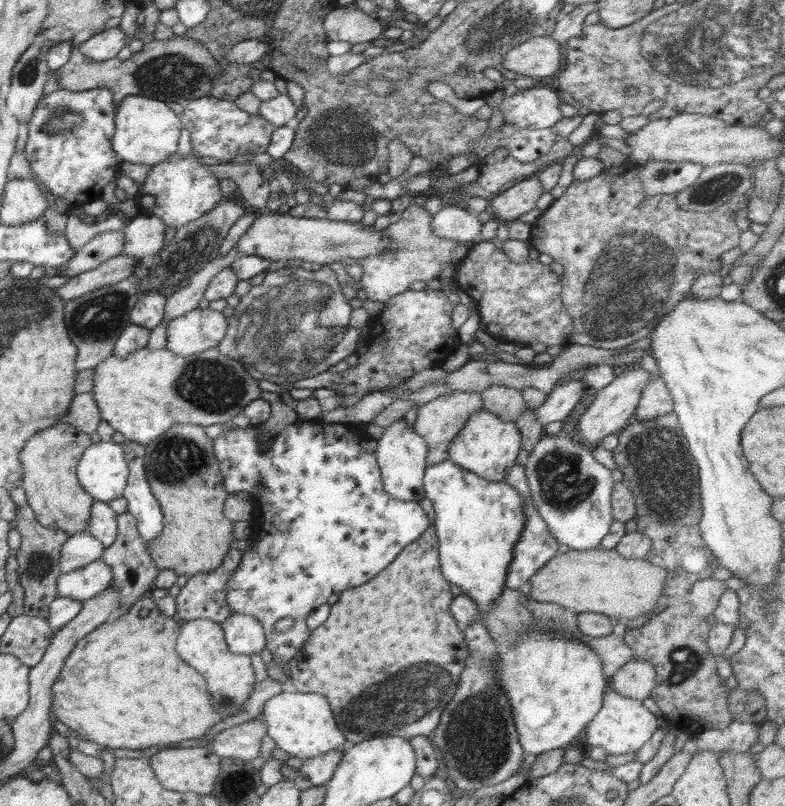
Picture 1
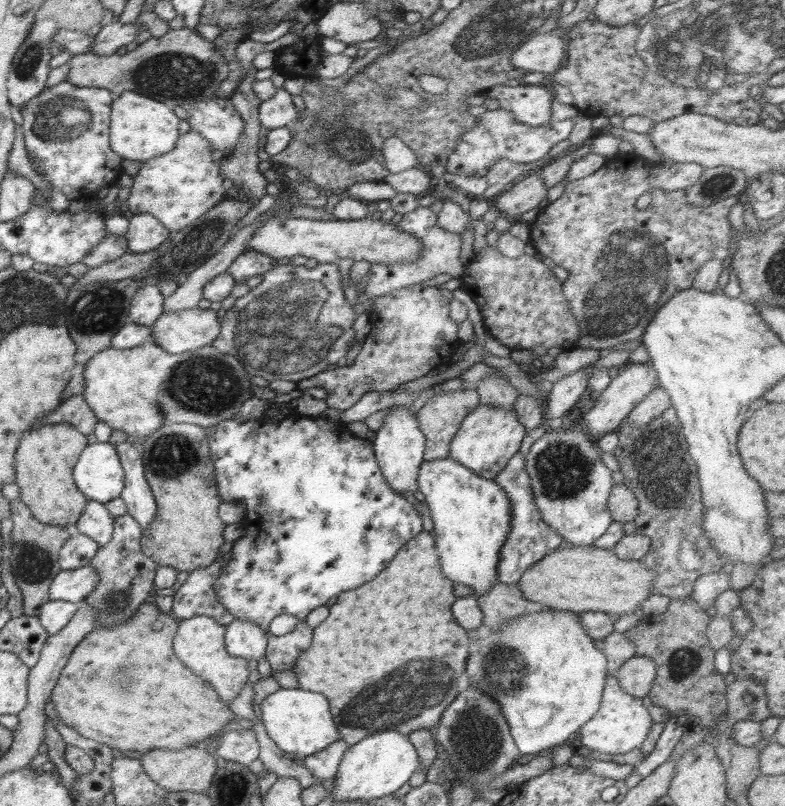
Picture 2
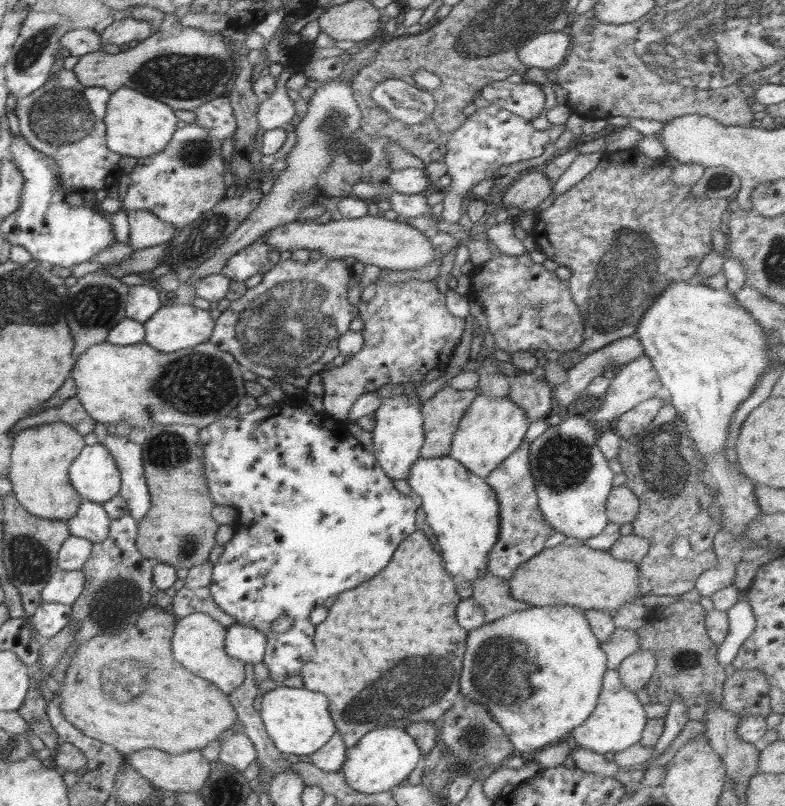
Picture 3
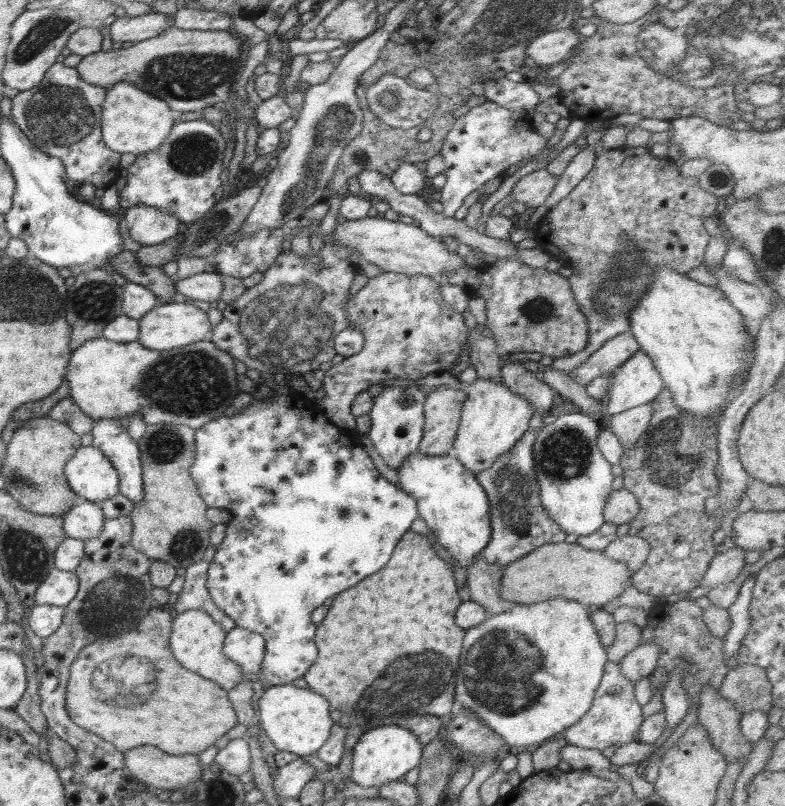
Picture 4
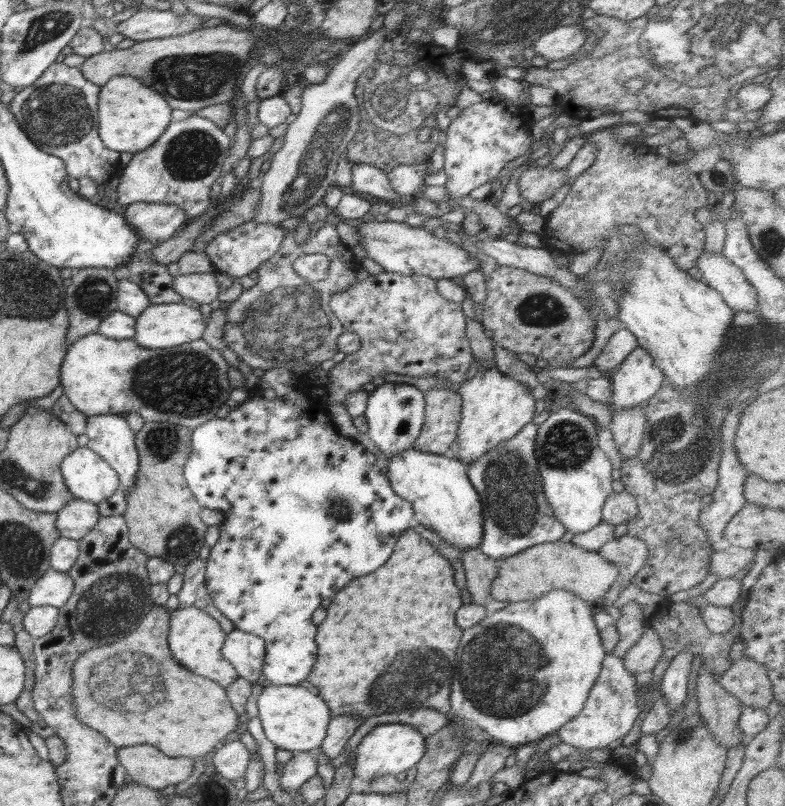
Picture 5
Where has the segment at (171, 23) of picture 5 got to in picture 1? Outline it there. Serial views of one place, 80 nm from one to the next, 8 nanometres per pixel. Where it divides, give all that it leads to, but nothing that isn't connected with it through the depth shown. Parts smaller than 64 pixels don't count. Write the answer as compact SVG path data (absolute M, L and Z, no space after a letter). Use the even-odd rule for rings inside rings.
M117 27L105 28L100 34L95 34L80 44L78 50L84 58L98 63L116 58L118 52L126 46L126 34L120 27Z

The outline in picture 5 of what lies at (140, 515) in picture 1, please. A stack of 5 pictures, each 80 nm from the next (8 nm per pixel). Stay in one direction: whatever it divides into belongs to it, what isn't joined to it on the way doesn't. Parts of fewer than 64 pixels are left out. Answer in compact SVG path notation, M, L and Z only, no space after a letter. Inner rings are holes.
M101 414L87 418L87 447L101 456L118 474L124 492L132 492L139 469L135 433L121 415Z

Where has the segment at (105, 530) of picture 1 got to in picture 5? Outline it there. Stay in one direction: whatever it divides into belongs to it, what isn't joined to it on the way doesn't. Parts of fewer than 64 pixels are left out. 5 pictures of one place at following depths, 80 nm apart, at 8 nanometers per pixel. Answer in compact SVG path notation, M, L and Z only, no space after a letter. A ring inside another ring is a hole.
M76 498L68 502L57 514L56 528L58 528L61 537L78 542L96 526L96 522L100 520L101 516L98 506Z

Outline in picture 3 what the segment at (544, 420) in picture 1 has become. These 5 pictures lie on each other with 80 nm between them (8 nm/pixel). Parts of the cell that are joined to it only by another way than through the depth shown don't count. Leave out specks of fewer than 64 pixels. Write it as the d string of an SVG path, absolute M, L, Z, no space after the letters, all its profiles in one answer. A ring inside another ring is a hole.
M632 336L619 338L600 350L587 353L580 362L567 370L565 382L553 388L555 406L552 413L574 403L594 377L613 373L627 362L644 355L643 352L641 342Z

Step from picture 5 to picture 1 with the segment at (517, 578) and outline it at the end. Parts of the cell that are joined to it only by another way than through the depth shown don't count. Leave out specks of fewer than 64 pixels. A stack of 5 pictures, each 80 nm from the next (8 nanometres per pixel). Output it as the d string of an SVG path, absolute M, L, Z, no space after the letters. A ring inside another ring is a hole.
M594 548L594 550L570 550L569 552L564 552L561 554L558 552L554 558L548 560L548 562L544 563L544 566L540 567L540 570L537 570L531 577L530 577L530 584L531 584L531 596L532 600L538 602L552 602L560 605L562 608L575 613L577 616L580 613L584 612L594 612L596 614L602 614L608 617L612 621L628 621L634 620L634 618L640 618L642 616L646 616L648 613L652 613L652 616L655 615L656 601L660 596L663 594L663 588L666 586L666 582L668 580L668 572L665 568L660 568L651 562L648 562L645 558L642 559L626 559L623 558L615 549L604 549L604 548Z

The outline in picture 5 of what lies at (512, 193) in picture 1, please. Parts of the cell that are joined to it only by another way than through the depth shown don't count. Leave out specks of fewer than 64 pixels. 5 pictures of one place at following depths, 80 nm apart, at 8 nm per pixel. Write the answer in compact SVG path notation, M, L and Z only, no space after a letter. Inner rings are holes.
M549 165L529 166L519 177L519 197L537 207L542 201L554 196L554 193L565 185L566 179L565 169L556 170Z

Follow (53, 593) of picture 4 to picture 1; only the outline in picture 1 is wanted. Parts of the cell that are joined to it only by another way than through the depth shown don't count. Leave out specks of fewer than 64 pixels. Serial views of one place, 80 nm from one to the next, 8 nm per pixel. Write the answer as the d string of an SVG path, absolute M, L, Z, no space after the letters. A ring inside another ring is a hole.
M102 558L86 566L61 573L57 578L58 597L85 601L109 588L112 582L112 569Z

